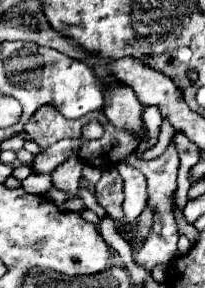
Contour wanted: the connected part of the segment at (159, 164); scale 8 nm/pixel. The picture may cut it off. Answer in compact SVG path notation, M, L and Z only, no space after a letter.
M171 140L167 150L155 160L145 162L145 160L135 158L135 154L131 154L125 160L125 164L131 164L131 166L139 168L147 176L147 190L149 190L147 206L153 210L153 228L151 228L149 236L145 238L141 250L135 254L135 262L145 270L153 270L153 266L169 264L179 256L179 252L177 252L179 232L177 232L177 220L173 216L173 202L171 202L171 196L173 196L173 192L177 188L177 148L175 148L175 142Z

